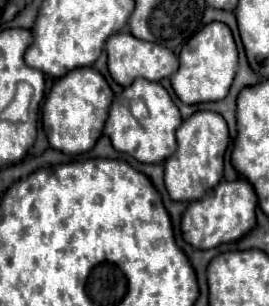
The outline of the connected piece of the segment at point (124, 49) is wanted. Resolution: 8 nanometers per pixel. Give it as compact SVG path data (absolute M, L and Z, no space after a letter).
M125 31L111 35L105 43L104 50L107 55L109 73L121 87L129 87L137 77L145 77L147 81L161 81L161 79L173 75L179 67L179 61L173 55L173 51L169 51L157 43L141 41L141 39L133 37L131 33L125 33Z

